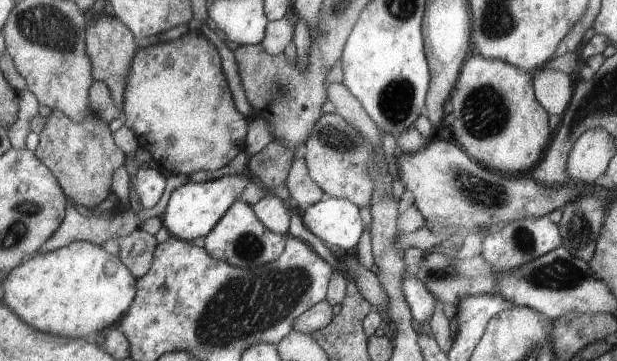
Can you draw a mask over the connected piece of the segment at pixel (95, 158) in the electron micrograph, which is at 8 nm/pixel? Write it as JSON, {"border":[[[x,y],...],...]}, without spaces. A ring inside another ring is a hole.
{"border":[[[52,109],[38,137],[40,143],[34,153],[53,171],[68,197],[90,210],[106,200],[110,195],[114,169],[124,166],[124,153],[112,141],[108,124],[92,113],[84,121],[74,121],[60,109]]]}

